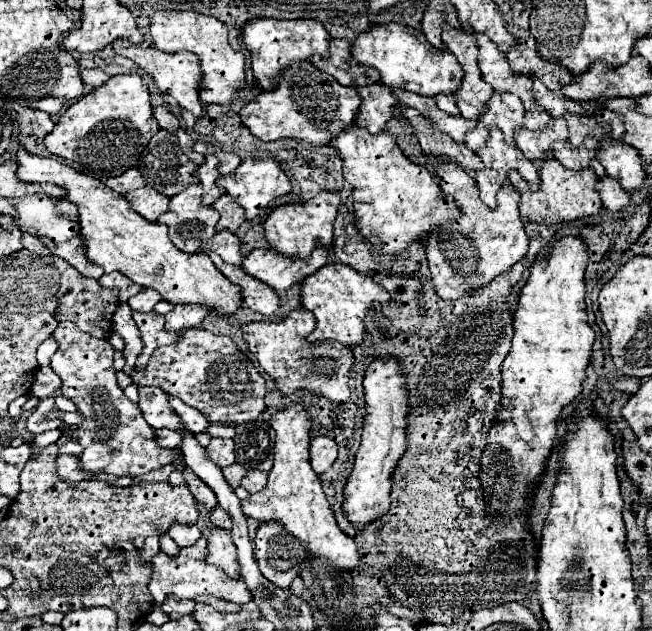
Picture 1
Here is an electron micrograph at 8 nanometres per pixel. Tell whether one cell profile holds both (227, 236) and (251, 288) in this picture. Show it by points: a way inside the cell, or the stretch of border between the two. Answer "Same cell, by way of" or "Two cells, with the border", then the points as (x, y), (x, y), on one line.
Two cells, with the border (205, 247), (214, 250), (226, 263), (231, 263), (234, 265), (242, 264)

